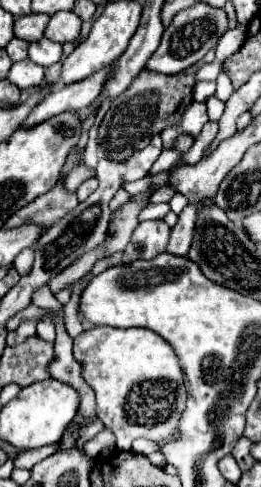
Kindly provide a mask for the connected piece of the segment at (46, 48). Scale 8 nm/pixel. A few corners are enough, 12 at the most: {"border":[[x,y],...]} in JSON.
{"border":[[32,42],[28,58],[44,68],[62,58],[62,44]]}

